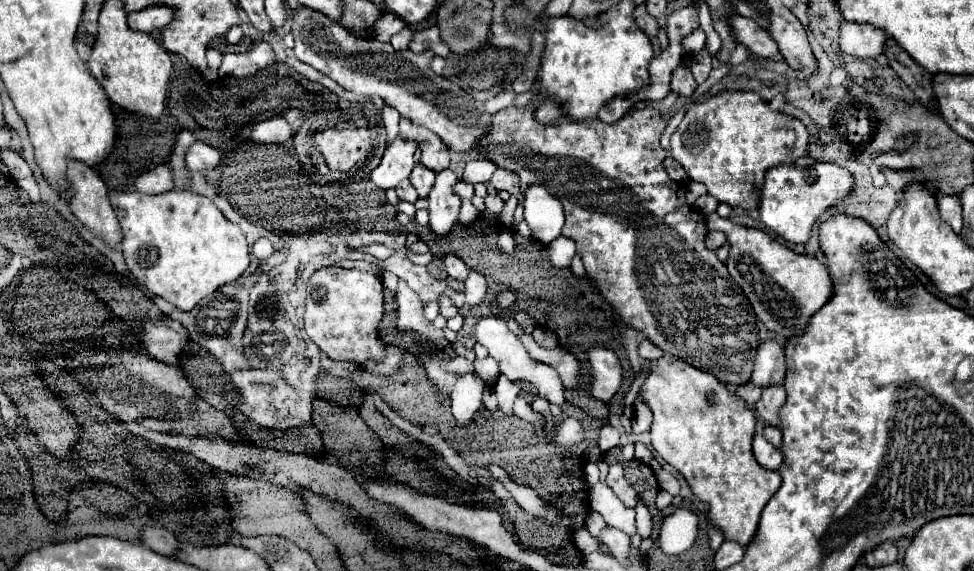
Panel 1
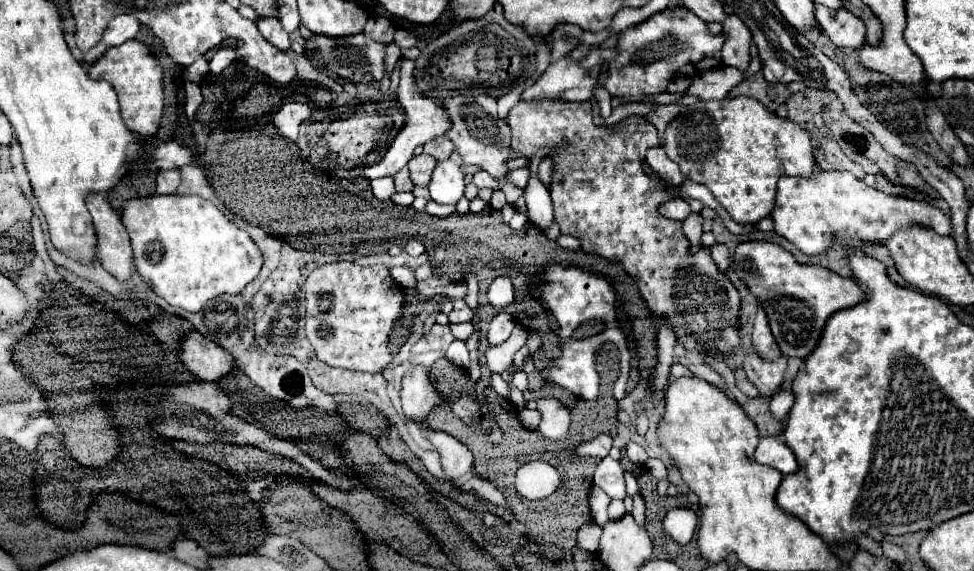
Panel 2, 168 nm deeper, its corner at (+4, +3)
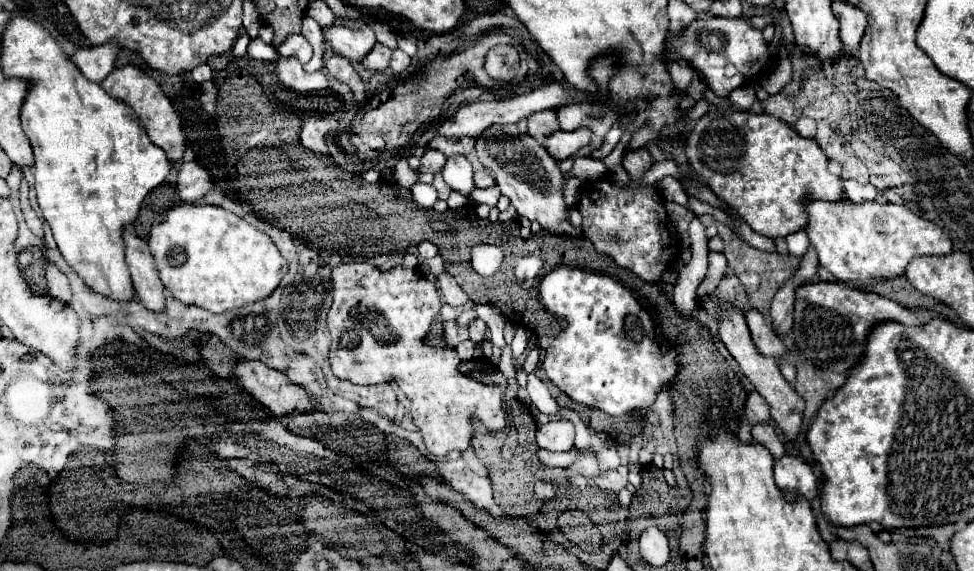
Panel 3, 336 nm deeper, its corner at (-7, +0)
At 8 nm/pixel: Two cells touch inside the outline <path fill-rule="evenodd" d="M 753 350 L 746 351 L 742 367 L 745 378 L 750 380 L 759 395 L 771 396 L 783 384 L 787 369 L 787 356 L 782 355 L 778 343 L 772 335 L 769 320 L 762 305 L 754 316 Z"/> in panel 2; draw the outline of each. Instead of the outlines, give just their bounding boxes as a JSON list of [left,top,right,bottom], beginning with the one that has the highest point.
[[752,305,782,359],[742,351,787,396]]

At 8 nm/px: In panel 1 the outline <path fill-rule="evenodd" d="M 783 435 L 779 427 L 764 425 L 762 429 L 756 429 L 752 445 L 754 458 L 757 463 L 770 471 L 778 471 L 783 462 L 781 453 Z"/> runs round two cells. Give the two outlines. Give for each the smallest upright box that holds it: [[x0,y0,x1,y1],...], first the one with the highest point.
[[762,425,782,450],[752,429,783,471]]

